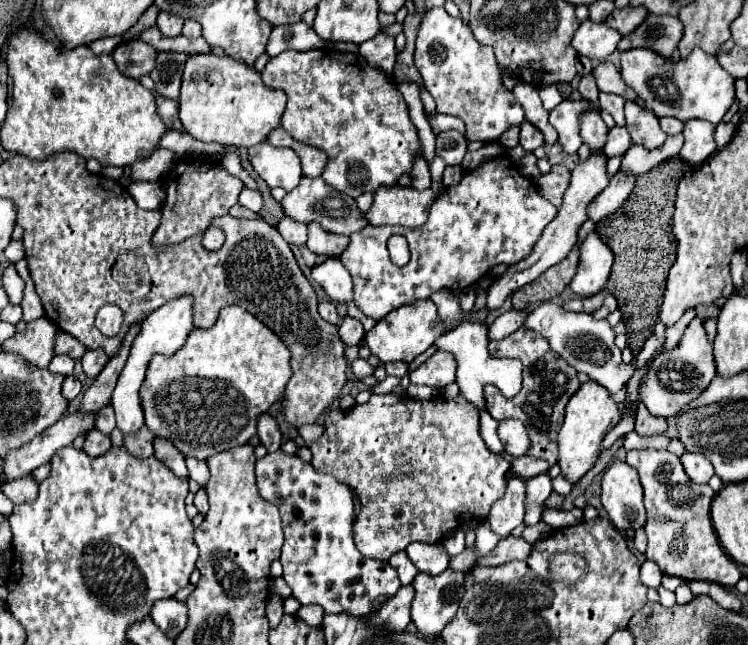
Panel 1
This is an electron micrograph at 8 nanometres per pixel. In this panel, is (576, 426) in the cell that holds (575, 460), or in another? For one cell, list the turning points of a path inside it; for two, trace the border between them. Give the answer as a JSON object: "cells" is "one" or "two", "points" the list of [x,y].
{"cells":"one","points":[[578,442]]}

